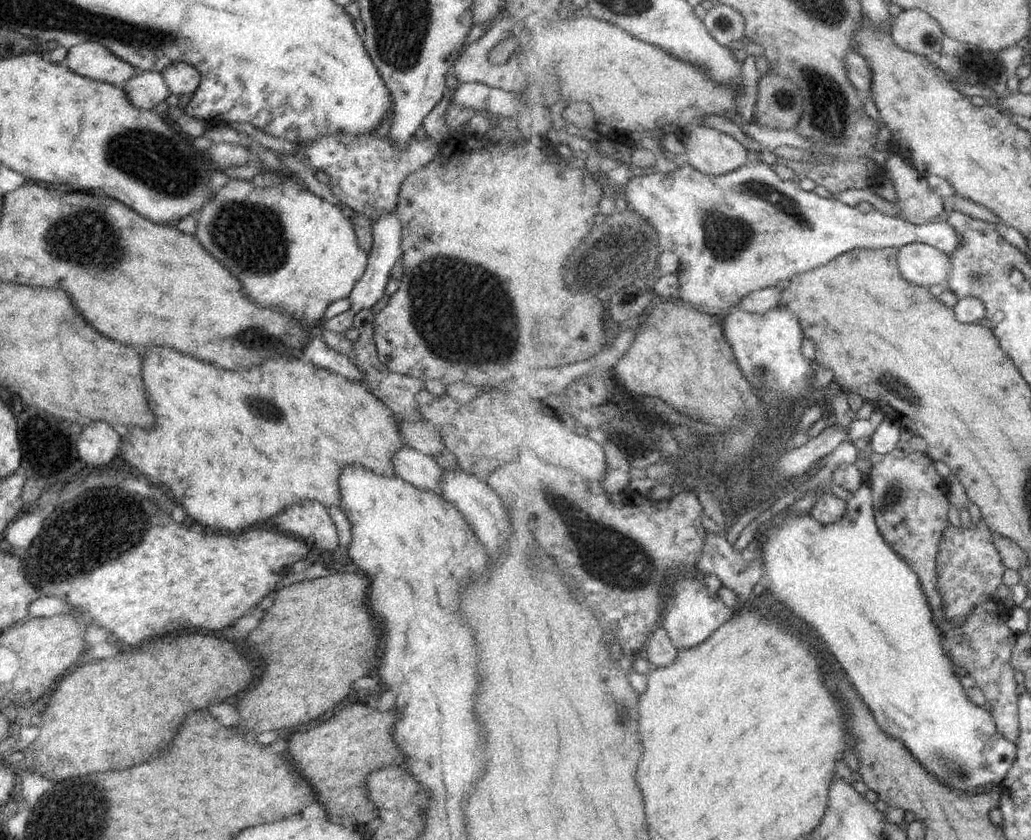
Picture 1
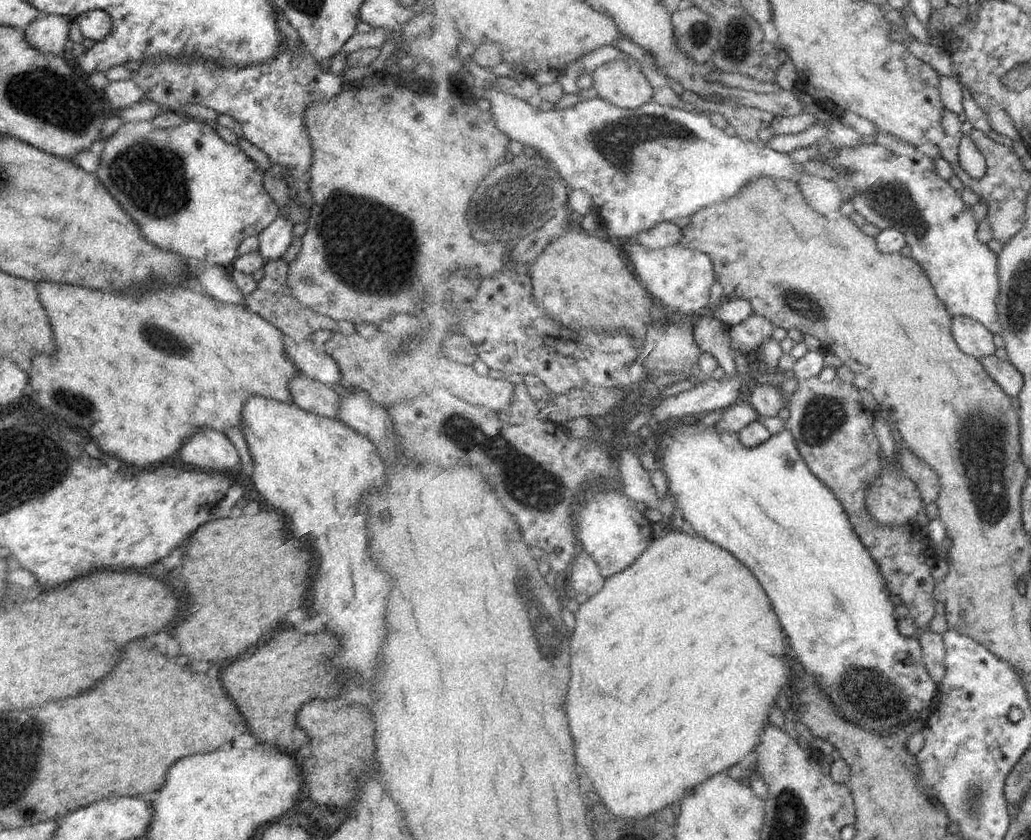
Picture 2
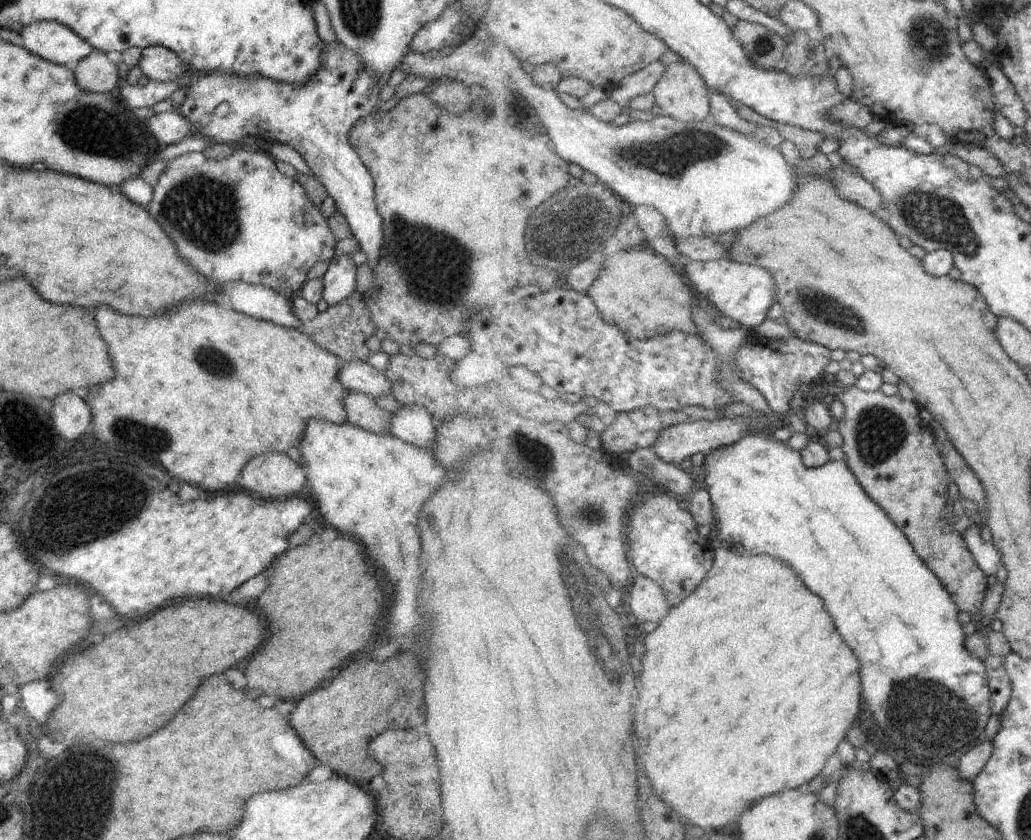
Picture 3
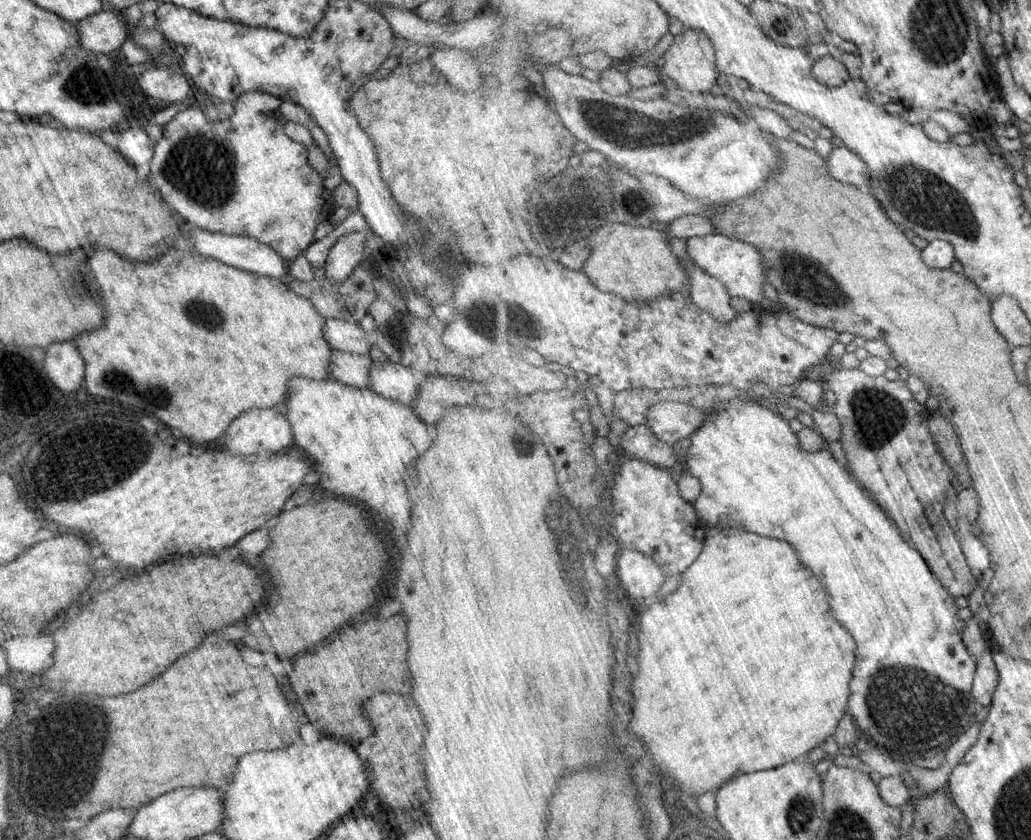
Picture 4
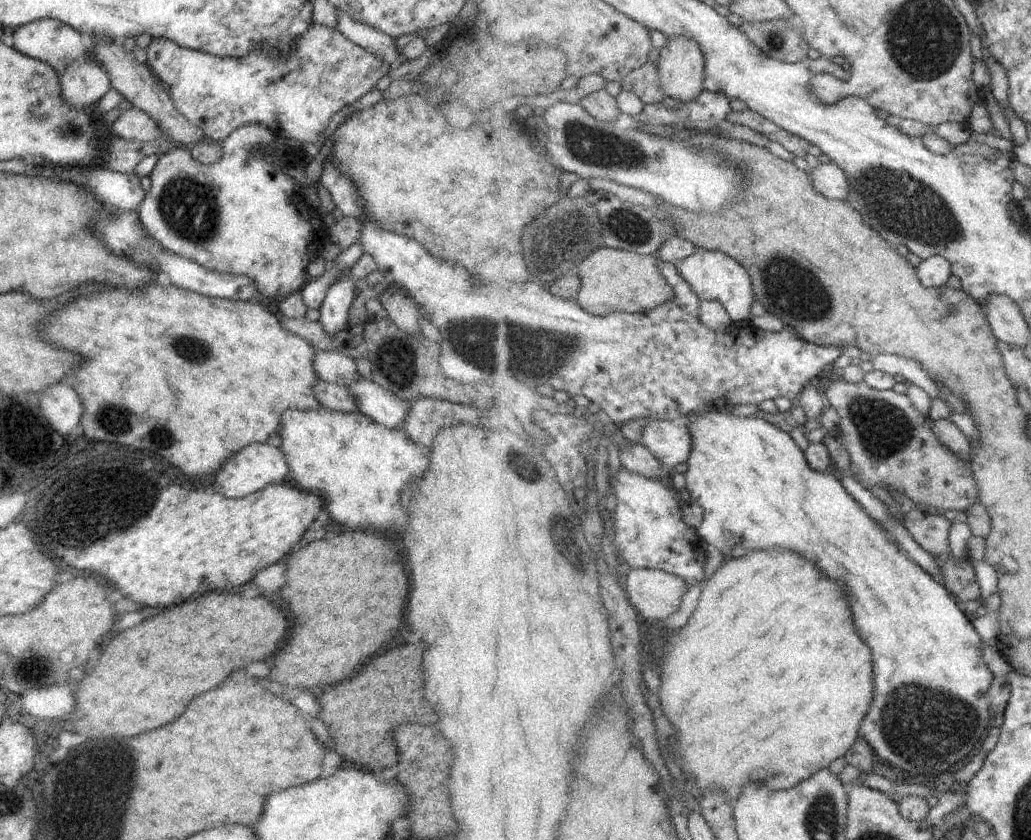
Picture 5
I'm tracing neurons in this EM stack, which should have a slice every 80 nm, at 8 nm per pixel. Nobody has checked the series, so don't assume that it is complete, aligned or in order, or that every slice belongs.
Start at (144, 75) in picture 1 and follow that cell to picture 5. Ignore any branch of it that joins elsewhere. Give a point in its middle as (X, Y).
(82, 88)

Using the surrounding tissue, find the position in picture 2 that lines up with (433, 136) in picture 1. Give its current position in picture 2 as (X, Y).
(343, 76)

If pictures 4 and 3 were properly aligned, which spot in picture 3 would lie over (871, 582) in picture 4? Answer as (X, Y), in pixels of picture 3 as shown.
(881, 596)

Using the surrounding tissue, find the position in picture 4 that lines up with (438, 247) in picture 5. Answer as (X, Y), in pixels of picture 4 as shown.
(442, 215)

